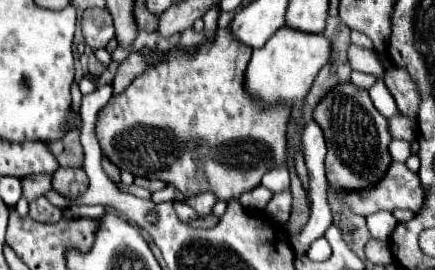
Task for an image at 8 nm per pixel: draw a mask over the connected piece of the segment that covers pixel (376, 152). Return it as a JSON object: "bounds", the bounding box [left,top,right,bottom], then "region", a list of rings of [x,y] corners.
{"bounds":[312,82,390,190],"region":[[[344,82],[334,86],[314,108],[312,114],[314,122],[324,132],[328,154],[326,154],[326,178],[330,186],[334,188],[350,188],[350,190],[360,190],[372,186],[372,168],[382,168],[382,162],[390,162],[388,154],[388,144],[390,144],[390,132],[388,132],[388,120],[374,108],[368,90],[354,86],[352,82]]]}

